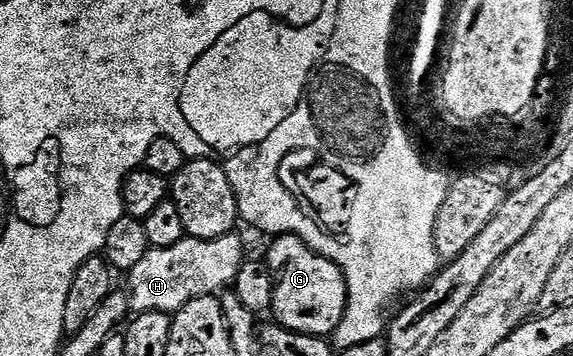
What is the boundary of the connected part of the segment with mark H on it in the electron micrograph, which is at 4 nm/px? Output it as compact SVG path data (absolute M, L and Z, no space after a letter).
M235 232L211 240L186 236L175 246L151 249L131 273L128 273L127 293L131 299L131 309L137 314L174 314L193 298L216 295L234 283L245 259L241 237Z

